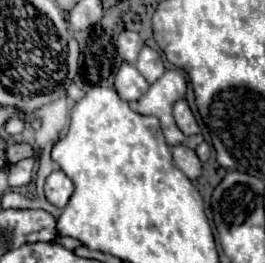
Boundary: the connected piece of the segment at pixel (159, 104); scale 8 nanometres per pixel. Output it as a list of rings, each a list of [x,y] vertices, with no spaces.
[[[166,70],[160,80],[156,80],[148,92],[138,100],[136,112],[156,116],[162,124],[166,142],[170,146],[182,144],[186,136],[180,132],[180,128],[174,122],[172,108],[178,100],[182,100],[186,94],[186,80],[178,70]]]

